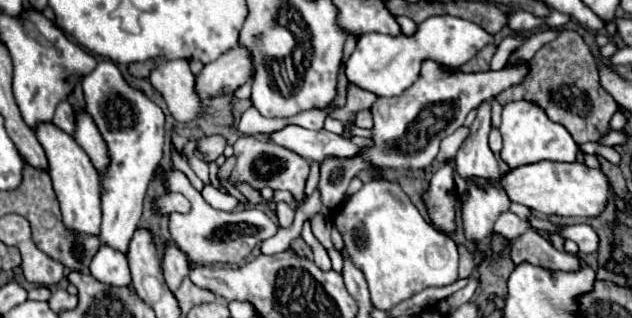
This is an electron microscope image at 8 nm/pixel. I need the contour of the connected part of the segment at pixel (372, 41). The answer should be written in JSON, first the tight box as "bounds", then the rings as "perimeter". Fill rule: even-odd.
{"bounds":[346,17,494,97],"perimeter":[[[428,17],[422,21],[412,35],[398,33],[398,35],[386,35],[386,33],[364,33],[354,53],[346,61],[346,77],[350,85],[356,85],[364,91],[370,91],[378,97],[394,97],[400,95],[404,89],[412,87],[416,83],[416,77],[420,75],[422,61],[430,59],[440,65],[464,65],[468,59],[472,59],[482,47],[492,43],[494,37],[484,31],[480,25],[452,17]]]}

